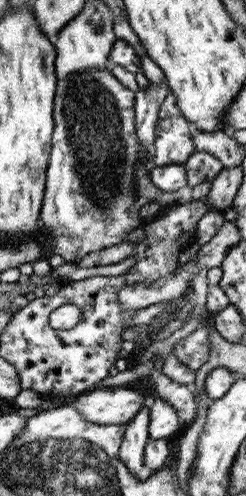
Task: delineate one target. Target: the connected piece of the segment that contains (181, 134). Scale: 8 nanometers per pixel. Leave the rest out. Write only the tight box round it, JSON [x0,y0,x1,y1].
[151,116,195,166]

